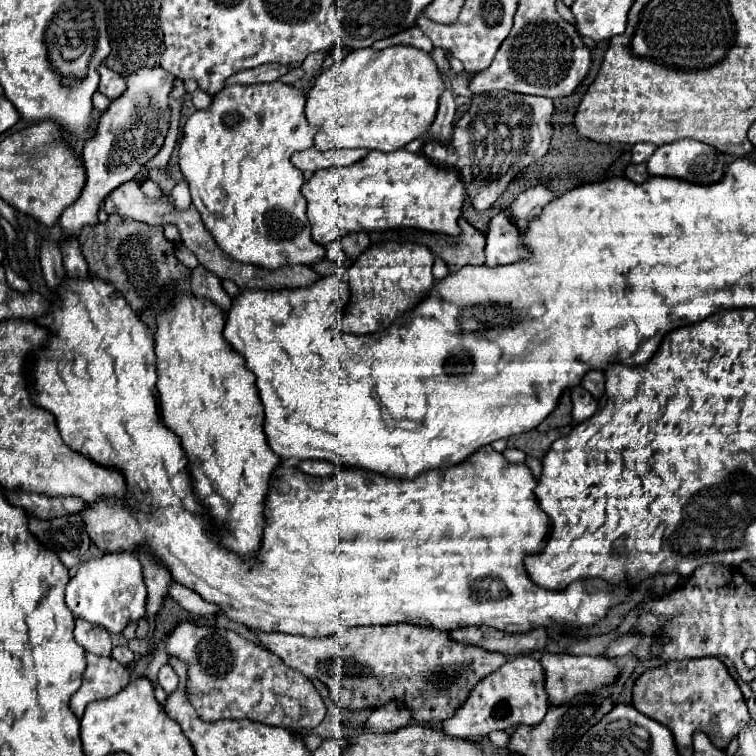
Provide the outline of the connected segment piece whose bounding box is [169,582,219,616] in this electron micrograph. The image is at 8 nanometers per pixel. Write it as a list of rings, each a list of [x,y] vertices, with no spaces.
[[[171,584],[169,588],[169,596],[187,612],[195,614],[195,616],[207,616],[207,614],[217,614],[219,608],[215,604],[205,602],[203,598],[199,598],[199,594],[195,594],[193,590],[181,586],[181,584]]]

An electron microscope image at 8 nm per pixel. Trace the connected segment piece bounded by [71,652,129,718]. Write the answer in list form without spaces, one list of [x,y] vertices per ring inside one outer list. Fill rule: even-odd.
[[[89,652],[85,656],[87,656],[87,670],[83,674],[83,684],[71,696],[71,710],[77,718],[83,716],[85,706],[89,702],[115,696],[129,682],[127,668],[117,660],[95,656]]]

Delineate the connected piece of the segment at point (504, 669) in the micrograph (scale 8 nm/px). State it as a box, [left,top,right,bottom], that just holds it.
[443,656,549,740]

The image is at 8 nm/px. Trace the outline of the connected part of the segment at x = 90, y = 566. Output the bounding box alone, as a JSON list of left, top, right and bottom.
[65,552,147,634]

